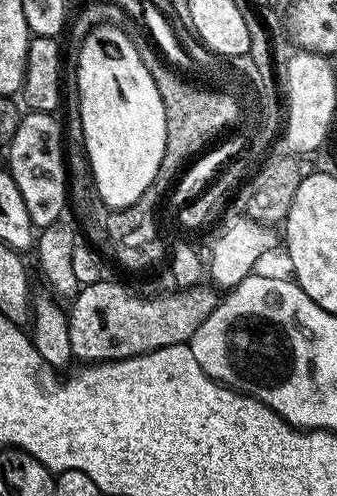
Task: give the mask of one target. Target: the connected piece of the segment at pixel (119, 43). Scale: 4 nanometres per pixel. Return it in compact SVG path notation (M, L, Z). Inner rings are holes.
M100 26L81 43L81 52L77 55L75 89L81 98L83 137L93 170L93 183L106 207L120 209L139 201L151 181L155 181L167 141L167 117L163 113L163 97L159 97L159 89L155 89L155 81L147 65L143 65L133 40L117 27Z

